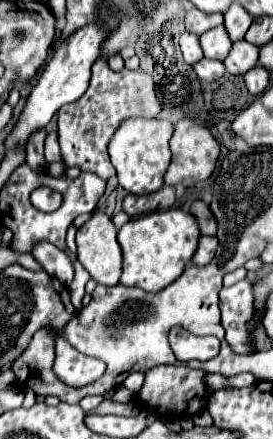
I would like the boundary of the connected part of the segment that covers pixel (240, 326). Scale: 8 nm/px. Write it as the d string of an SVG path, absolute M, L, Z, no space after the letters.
M239 281L231 287L223 287L219 293L219 309L221 312L221 325L225 329L225 339L237 354L251 354L256 352L253 332L247 329L249 315L253 315L253 293L249 281Z

